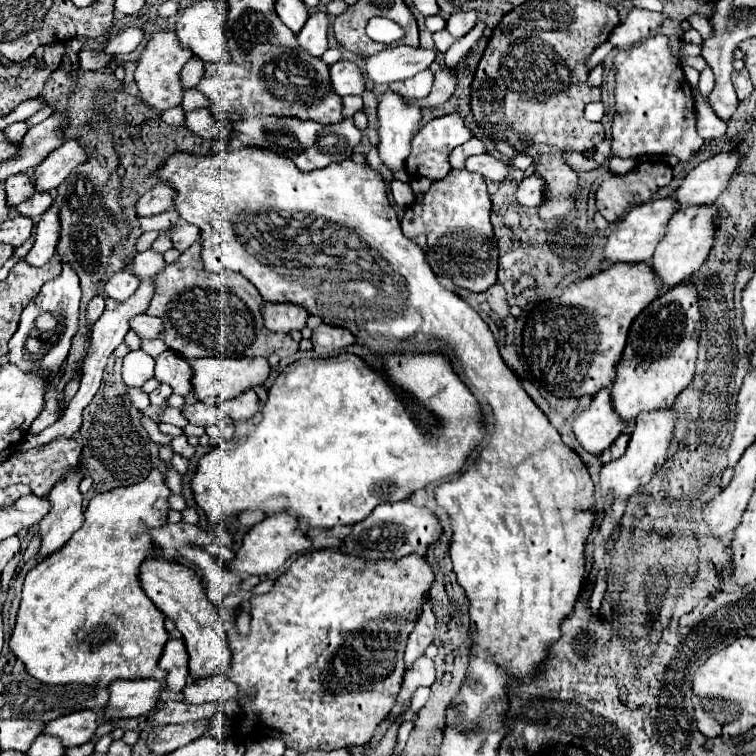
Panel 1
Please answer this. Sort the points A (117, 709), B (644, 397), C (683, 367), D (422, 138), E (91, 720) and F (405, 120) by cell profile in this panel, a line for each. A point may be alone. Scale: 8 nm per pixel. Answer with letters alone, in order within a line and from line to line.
A
B C
D
E
F

